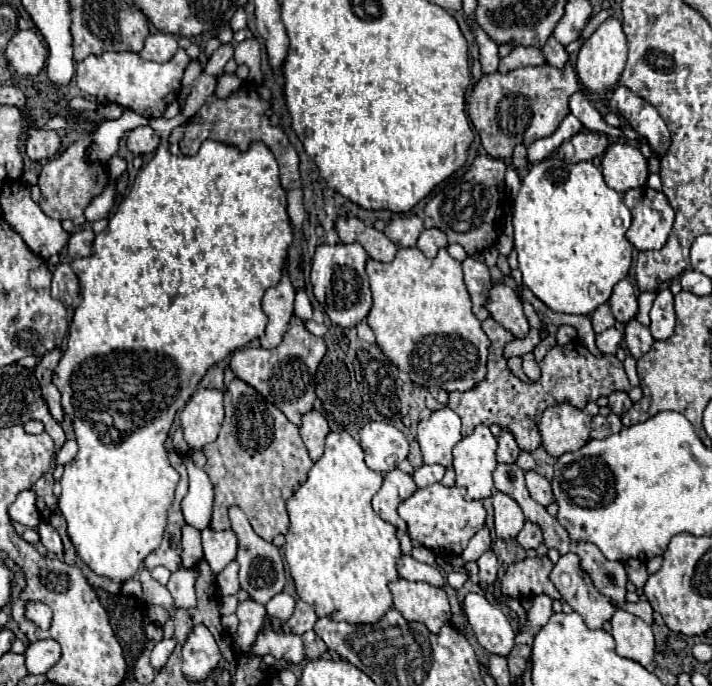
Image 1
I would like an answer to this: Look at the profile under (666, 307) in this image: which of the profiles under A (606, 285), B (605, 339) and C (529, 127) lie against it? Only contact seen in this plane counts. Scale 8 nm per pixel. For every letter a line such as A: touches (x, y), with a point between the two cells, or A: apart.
A: apart
B: apart
C: apart

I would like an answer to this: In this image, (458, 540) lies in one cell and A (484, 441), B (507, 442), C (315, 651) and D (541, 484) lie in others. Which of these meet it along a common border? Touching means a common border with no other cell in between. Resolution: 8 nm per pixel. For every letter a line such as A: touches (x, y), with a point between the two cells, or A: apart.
A: touches (465, 493)
B: apart
C: apart
D: apart

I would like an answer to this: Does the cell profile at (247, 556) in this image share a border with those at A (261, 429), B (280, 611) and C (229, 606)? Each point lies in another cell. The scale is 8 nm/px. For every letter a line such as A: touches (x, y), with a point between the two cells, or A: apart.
A: touches (248, 522)
B: touches (273, 596)
C: touches (245, 592)

